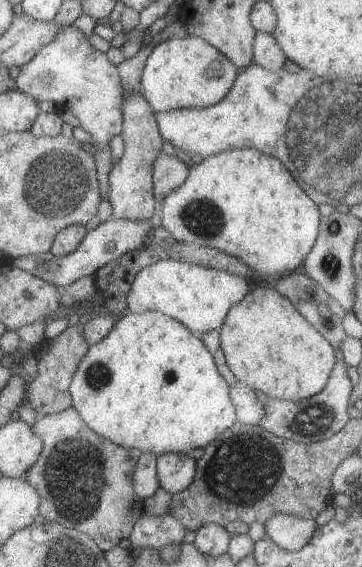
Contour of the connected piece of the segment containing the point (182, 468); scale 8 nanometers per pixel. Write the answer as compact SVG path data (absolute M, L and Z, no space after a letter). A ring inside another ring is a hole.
M165 453L157 458L157 474L161 488L170 494L189 489L194 482L197 461L188 454Z

